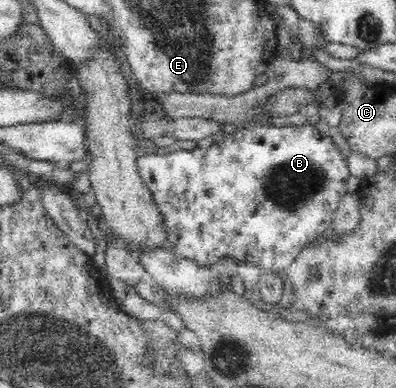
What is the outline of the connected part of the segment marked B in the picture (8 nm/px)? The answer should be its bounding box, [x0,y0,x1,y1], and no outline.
[137,124,352,273]

